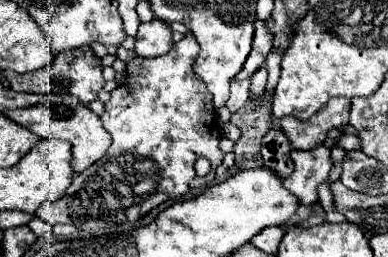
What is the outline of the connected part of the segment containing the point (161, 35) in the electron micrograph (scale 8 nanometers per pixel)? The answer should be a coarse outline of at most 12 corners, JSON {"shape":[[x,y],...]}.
{"shape":[[162,20],[140,24],[138,56],[162,56],[172,48],[170,26]]}

